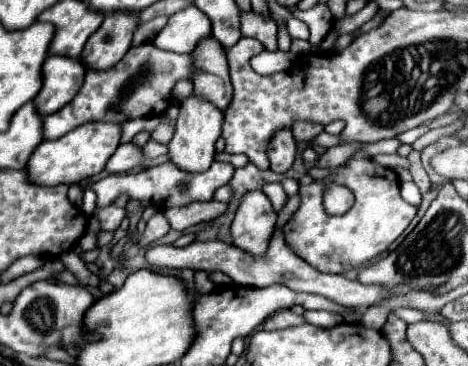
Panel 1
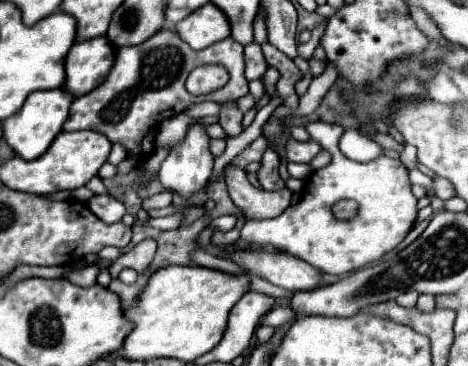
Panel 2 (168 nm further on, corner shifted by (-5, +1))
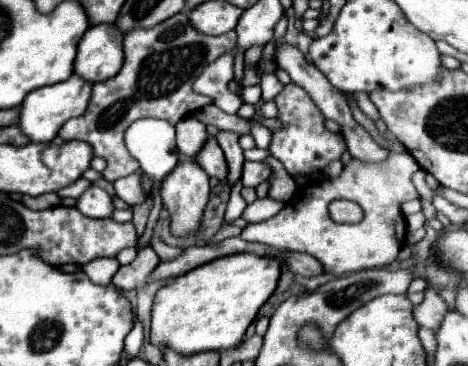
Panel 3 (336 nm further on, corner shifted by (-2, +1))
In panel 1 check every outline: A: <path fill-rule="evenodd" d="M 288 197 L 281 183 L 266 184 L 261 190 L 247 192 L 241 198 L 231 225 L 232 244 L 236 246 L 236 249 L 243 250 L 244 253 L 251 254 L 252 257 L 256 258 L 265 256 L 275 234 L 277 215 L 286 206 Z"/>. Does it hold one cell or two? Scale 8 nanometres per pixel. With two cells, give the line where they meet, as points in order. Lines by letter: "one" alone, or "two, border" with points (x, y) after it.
A: two, border (261, 190), (269, 199), (277, 214)

